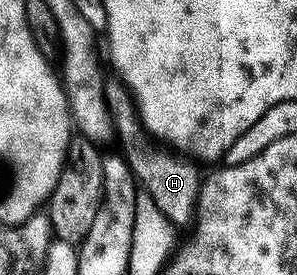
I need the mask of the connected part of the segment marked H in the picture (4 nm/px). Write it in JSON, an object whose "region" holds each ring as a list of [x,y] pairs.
{"region":[[[115,78],[111,81],[108,79],[103,85],[103,90],[107,108],[114,122],[115,138],[116,141],[119,140],[118,147],[121,155],[129,162],[131,173],[142,191],[149,193],[153,202],[156,202],[157,208],[173,226],[190,225],[197,212],[199,190],[202,184],[203,176],[197,168],[199,166],[190,157],[177,152],[171,154],[165,148],[166,145],[154,140],[149,130],[143,125],[134,97],[122,81]]]}

